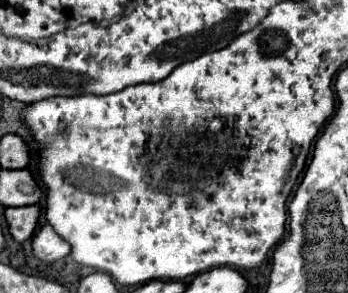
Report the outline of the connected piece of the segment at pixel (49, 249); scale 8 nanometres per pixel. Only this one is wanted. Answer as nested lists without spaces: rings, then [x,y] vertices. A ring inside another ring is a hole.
[[[44,225],[32,237],[32,251],[36,259],[52,263],[68,255],[68,243],[64,243],[64,239],[60,239],[50,225]]]

